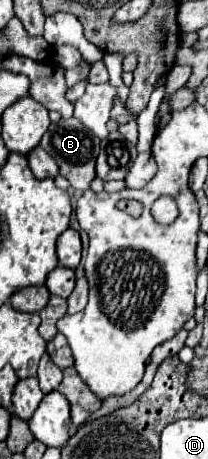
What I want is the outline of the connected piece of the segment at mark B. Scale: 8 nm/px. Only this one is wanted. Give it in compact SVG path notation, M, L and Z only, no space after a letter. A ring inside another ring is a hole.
M76 118L58 120L50 124L46 136L42 138L40 146L58 162L60 174L66 176L72 188L84 192L90 188L90 182L96 178L96 156L98 156L98 144L100 138L94 136L88 128L84 128Z

